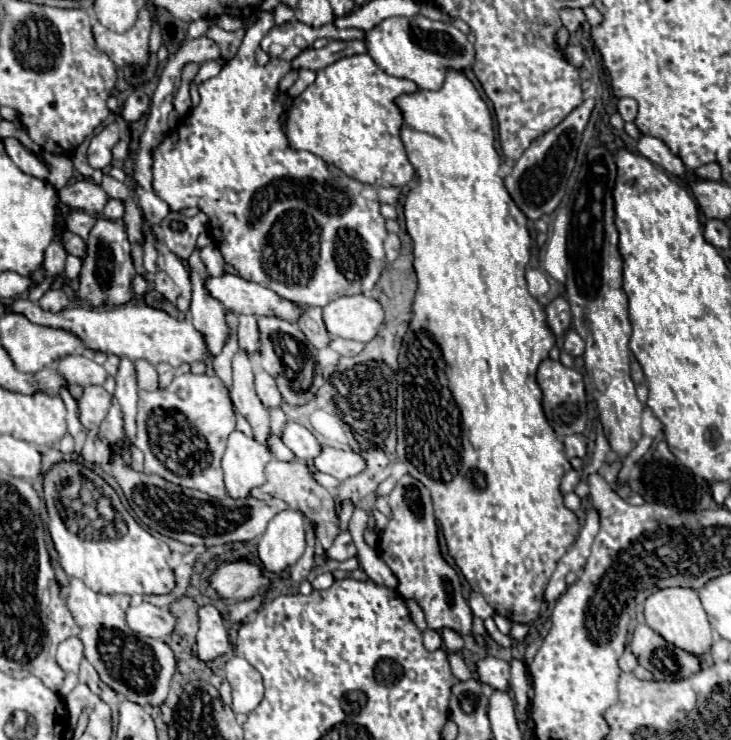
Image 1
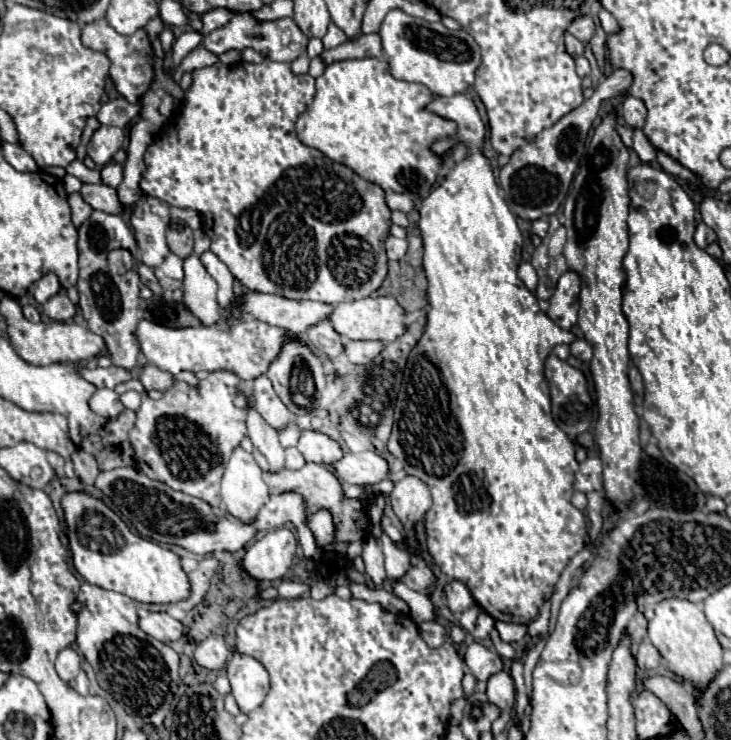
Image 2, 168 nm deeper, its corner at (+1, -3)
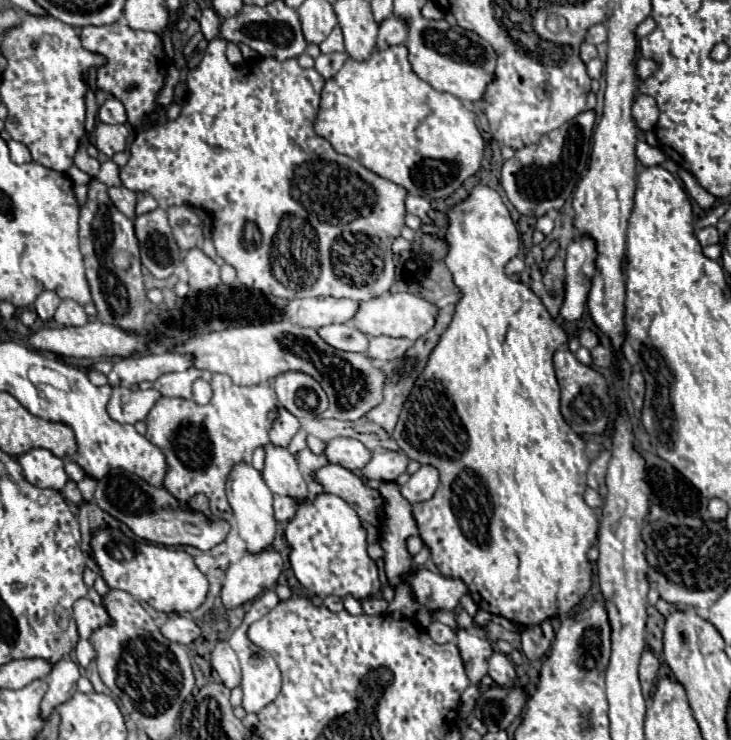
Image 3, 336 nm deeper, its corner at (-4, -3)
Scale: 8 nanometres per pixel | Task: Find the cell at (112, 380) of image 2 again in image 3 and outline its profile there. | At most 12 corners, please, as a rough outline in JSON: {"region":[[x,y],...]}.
{"region":[[191,355],[119,359],[107,375],[111,387],[155,381],[193,367]]}

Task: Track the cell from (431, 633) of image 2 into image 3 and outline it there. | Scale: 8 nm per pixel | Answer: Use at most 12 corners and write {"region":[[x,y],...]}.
{"region":[[439,623],[427,627],[435,643],[449,643],[457,639],[453,629]]}

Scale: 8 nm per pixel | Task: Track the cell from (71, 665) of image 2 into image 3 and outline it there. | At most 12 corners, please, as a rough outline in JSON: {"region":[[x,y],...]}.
{"region":[[69,659],[55,663],[41,701],[47,721],[59,703],[77,691],[79,667]]}

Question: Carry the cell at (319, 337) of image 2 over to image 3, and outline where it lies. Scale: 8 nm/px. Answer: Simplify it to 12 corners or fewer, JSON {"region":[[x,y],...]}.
{"region":[[327,325],[319,337],[341,351],[369,347],[369,337],[357,327]]}

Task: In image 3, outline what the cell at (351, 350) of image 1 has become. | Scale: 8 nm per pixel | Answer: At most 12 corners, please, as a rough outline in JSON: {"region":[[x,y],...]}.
{"region":[[371,337],[367,355],[379,361],[403,357],[415,341]]}

